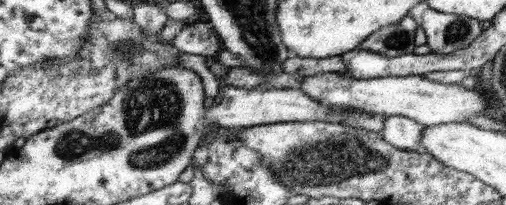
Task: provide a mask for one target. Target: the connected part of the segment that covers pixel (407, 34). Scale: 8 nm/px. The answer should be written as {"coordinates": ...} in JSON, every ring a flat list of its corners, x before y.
{"coordinates":[[405,16,401,21,381,27,361,43,359,48,385,55,398,57,404,53,411,53,415,46,415,31,420,21]]}

